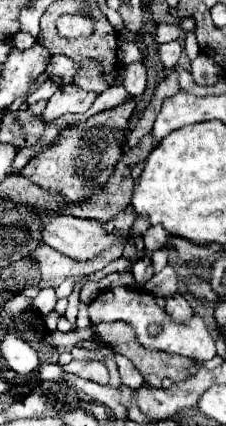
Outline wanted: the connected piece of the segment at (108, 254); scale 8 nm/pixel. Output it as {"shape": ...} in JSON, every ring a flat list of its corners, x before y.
{"shape":[[42,245,30,257,36,261,36,265,40,269,41,286,47,284,56,288,68,277,84,279,84,277,90,277,90,275,102,271,108,263,122,257,122,249,124,249,124,245,116,245,116,247,108,247,106,251,102,251,92,261,74,261,74,259,54,251,52,247]]}

